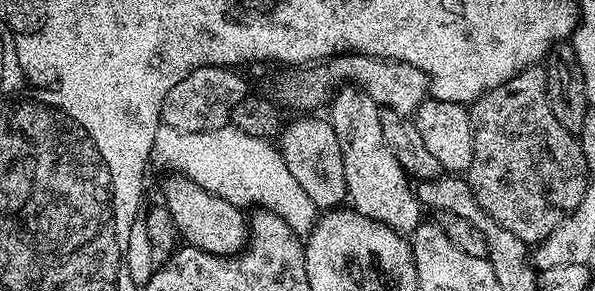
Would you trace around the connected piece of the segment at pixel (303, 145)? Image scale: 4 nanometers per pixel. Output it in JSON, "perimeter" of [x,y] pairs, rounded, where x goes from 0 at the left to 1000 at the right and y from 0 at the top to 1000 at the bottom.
{"perimeter":[[[529,399],[504,409],[476,440],[467,478],[467,515],[481,553],[481,574],[494,605],[494,622],[508,636],[514,677],[534,718],[565,718],[583,687],[582,581],[575,560],[575,512],[561,460],[556,419],[550,409],[528,409]]]}

